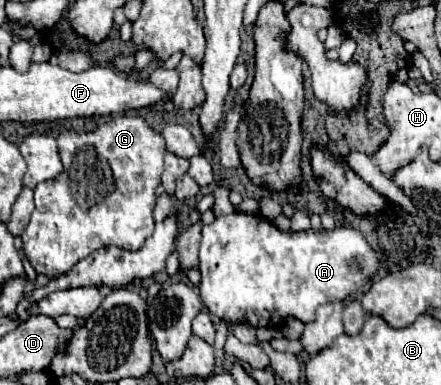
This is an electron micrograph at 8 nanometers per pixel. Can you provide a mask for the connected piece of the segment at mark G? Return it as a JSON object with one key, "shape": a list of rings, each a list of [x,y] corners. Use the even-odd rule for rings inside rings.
{"shape":[[[126,115],[102,123],[92,133],[64,131],[56,141],[64,171],[56,179],[44,181],[34,189],[36,209],[30,225],[22,233],[22,251],[26,253],[34,271],[50,279],[66,275],[78,261],[86,259],[100,247],[116,245],[126,251],[138,251],[144,245],[146,237],[154,233],[152,209],[156,203],[156,187],[160,185],[166,153],[164,137],[158,131],[154,131],[142,117]]]}

